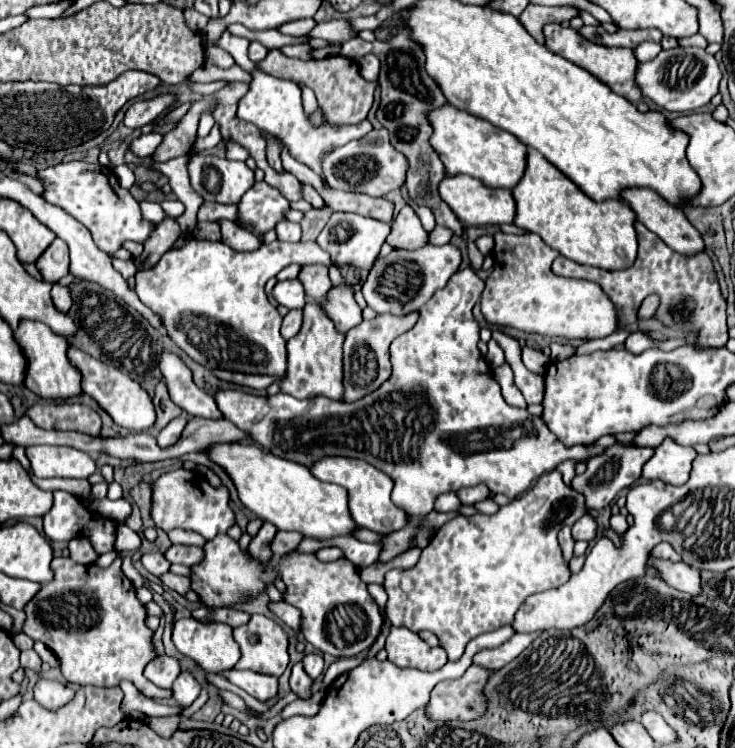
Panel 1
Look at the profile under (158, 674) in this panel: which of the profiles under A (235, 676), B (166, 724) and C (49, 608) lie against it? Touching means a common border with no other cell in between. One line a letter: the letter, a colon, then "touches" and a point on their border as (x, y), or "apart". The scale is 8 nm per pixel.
A: apart
B: apart
C: touches (150, 679)

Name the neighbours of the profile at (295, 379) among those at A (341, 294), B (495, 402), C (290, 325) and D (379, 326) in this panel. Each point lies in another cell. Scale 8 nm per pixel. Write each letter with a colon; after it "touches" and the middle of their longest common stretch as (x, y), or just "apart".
A: touches (331, 320)
B: touches (310, 398)
C: touches (301, 326)
D: touches (342, 368)

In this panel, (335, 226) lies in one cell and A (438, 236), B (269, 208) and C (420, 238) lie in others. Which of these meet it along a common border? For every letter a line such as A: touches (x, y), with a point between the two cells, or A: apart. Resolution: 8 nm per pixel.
A: apart
B: apart
C: touches (388, 233)

